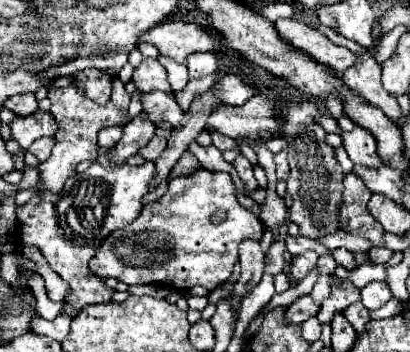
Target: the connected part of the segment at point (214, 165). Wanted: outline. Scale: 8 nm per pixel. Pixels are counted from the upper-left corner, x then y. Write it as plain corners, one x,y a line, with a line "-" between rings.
192,142
188,147
188,151
192,152
192,154
197,157
202,168
210,171
228,172
228,174
232,174
232,176
234,176
234,184
238,186
238,192
246,194
246,188
244,188
242,180
238,178
234,166
228,164
228,162
222,158
222,153
214,145
202,147

